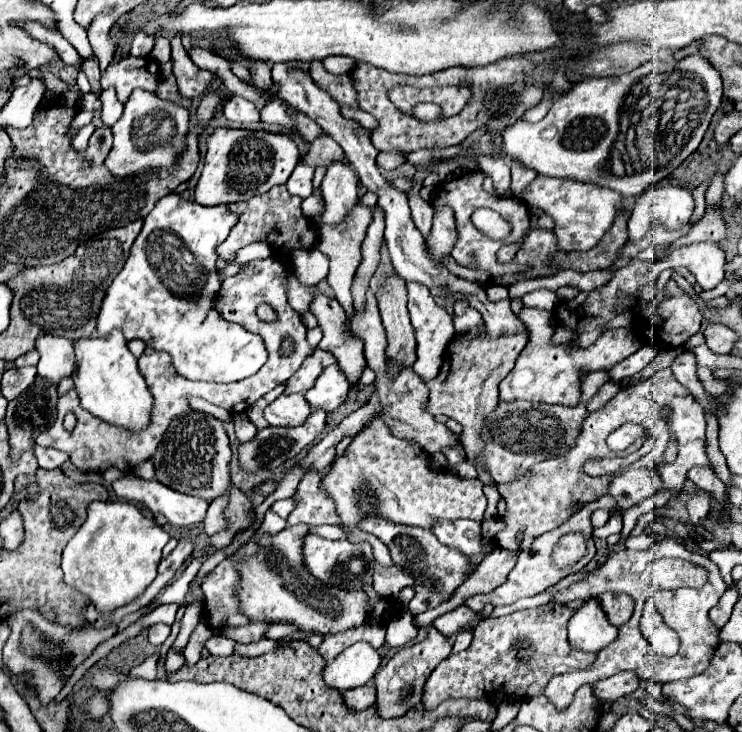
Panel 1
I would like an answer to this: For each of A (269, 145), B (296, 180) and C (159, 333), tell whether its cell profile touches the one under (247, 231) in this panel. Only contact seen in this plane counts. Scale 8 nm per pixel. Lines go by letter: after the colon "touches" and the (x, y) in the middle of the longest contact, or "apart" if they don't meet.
A: touches (255, 194)
B: touches (291, 193)
C: touches (229, 232)

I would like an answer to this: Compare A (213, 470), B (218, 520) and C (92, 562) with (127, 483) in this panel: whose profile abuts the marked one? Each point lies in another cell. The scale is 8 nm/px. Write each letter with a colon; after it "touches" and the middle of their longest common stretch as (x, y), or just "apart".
A: touches (180, 491)
B: touches (206, 511)
C: touches (130, 502)

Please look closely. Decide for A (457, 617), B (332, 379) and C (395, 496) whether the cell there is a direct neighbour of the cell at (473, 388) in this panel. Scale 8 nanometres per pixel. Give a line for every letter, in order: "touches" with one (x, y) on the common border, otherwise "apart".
A: apart
B: apart
C: touches (481, 480)

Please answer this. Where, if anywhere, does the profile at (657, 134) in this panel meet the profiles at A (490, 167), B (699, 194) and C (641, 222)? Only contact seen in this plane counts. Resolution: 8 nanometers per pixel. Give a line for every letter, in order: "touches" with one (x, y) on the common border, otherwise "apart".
A: touches (505, 159)
B: apart
C: touches (646, 189)

